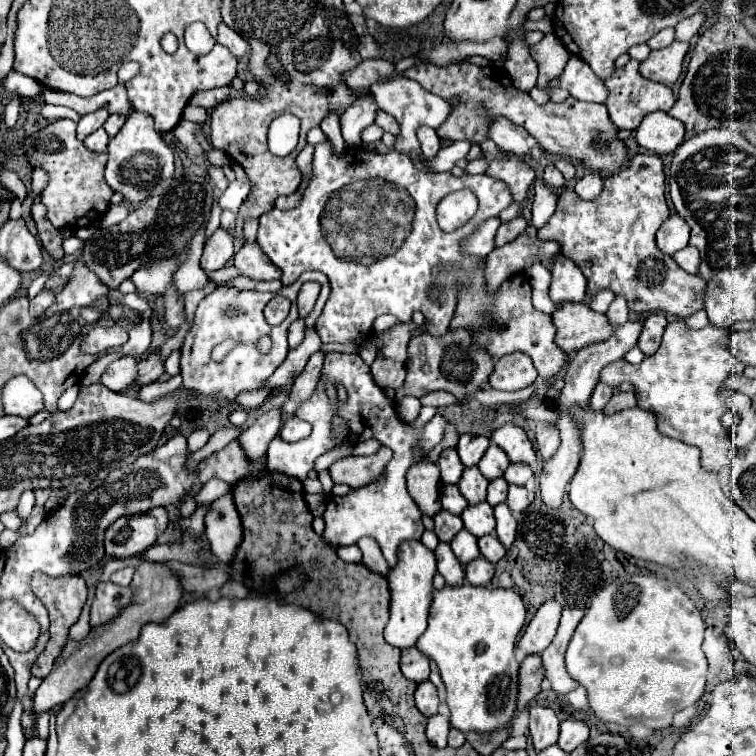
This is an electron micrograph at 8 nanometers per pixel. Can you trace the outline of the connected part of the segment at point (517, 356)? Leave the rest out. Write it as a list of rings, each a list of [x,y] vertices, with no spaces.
[[[516,351],[496,359],[494,373],[490,375],[490,385],[500,391],[518,391],[532,385],[536,377],[538,373],[534,371],[532,359]]]

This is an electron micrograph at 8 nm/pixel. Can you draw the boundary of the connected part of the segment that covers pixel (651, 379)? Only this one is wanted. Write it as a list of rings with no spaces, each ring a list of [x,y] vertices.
[[[678,319],[666,325],[662,343],[654,355],[644,357],[640,365],[630,365],[628,361],[618,359],[606,365],[600,375],[600,381],[608,383],[610,387],[630,383],[634,387],[638,407],[656,415],[658,431],[662,431],[666,437],[698,447],[702,453],[702,467],[714,473],[724,471],[736,455],[732,435],[726,433],[720,423],[726,407],[718,397],[718,389],[738,363],[728,349],[716,347],[716,341],[724,337],[730,337],[730,333],[712,325],[692,331],[682,319]]]

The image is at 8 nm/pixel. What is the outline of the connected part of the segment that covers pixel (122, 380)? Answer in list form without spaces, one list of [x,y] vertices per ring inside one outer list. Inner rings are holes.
[[[122,357],[106,367],[104,375],[100,377],[100,383],[106,385],[110,391],[122,393],[130,391],[134,377],[136,377],[136,361],[132,357]]]

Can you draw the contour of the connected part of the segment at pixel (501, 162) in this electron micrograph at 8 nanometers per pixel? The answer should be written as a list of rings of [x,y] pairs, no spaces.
[[[502,151],[498,157],[494,157],[488,163],[486,175],[492,179],[502,179],[512,193],[512,205],[506,207],[506,211],[500,213],[500,221],[508,223],[510,219],[516,219],[522,215],[522,209],[528,201],[528,189],[534,181],[534,169],[526,165],[518,155],[510,155],[508,151]]]

